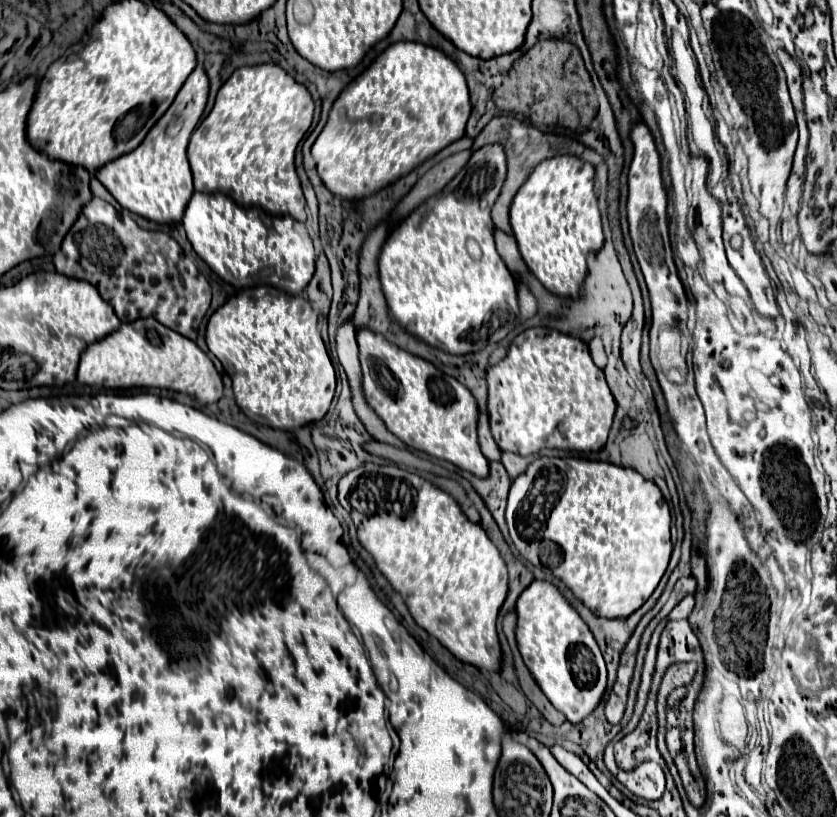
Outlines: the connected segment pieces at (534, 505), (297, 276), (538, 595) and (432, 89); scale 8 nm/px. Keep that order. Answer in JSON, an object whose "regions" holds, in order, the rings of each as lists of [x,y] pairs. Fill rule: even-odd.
{"regions":[[[[547,456],[533,460],[527,470],[519,474],[519,478],[515,478],[511,484],[507,524],[511,540],[525,560],[543,570],[549,568],[549,572],[559,578],[593,614],[611,620],[627,618],[647,602],[661,576],[665,574],[673,552],[669,534],[671,514],[657,484],[643,478],[633,468],[623,468],[609,462]],[[545,538],[563,550],[561,560],[559,556],[545,554],[545,562],[539,562],[539,556],[543,556]]],[[[195,192],[189,200],[189,206],[183,216],[183,226],[193,250],[205,260],[205,264],[225,282],[237,288],[249,286],[275,286],[287,294],[301,294],[309,284],[315,272],[315,250],[309,238],[309,232],[303,222],[293,220],[291,216],[273,216],[261,208],[247,208],[247,212],[237,206],[225,194],[203,194]]],[[[533,580],[517,600],[517,644],[525,664],[539,682],[549,702],[567,716],[571,724],[581,722],[599,704],[607,688],[603,654],[575,608],[545,580]]],[[[397,42],[355,78],[333,104],[327,126],[311,148],[317,172],[335,196],[367,198],[461,138],[469,114],[467,82],[455,62],[437,48]],[[375,126],[393,126],[393,130],[373,130]]]]}

